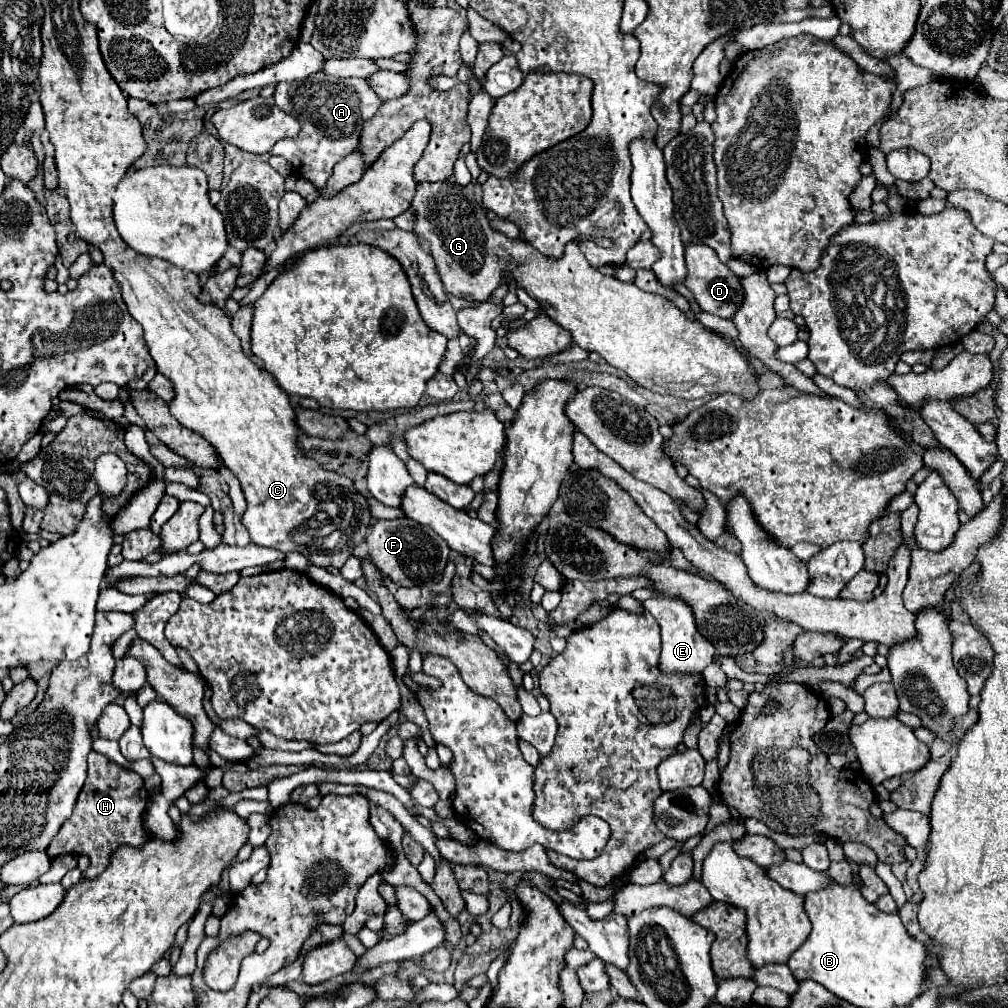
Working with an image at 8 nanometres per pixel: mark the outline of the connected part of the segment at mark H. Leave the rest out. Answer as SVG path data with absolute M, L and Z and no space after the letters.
M92 749L88 755L88 779L78 795L74 813L56 833L46 853L50 853L50 857L64 853L86 855L90 859L90 867L86 869L84 877L98 877L98 873L106 869L110 853L118 845L140 847L148 841L148 833L144 831L146 799L134 799L140 795L144 795L144 779L140 775L116 765L114 761L108 761L106 755Z

